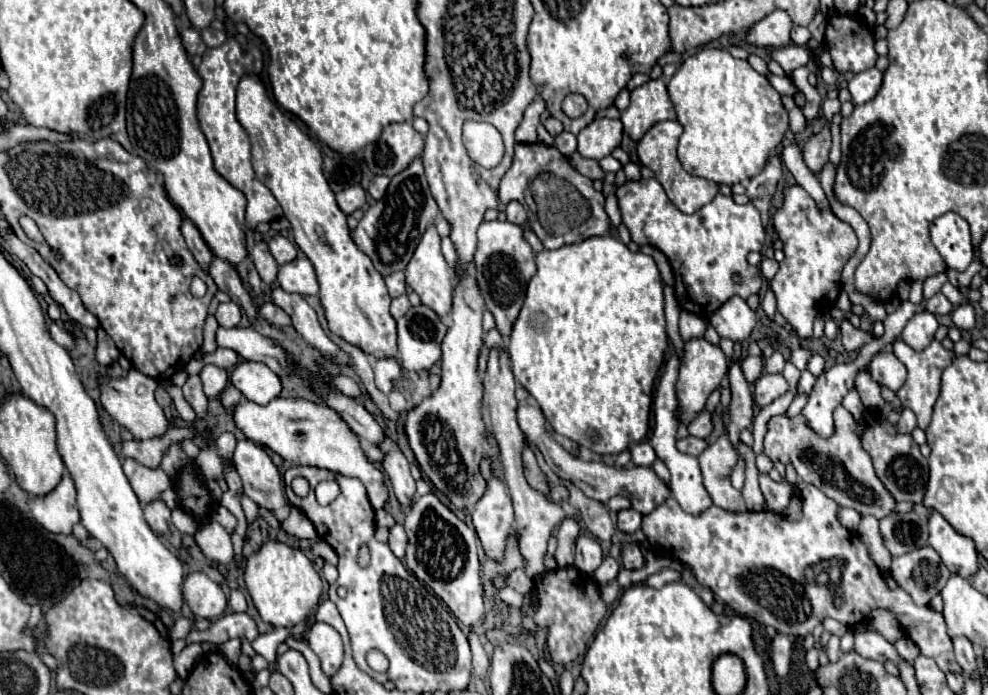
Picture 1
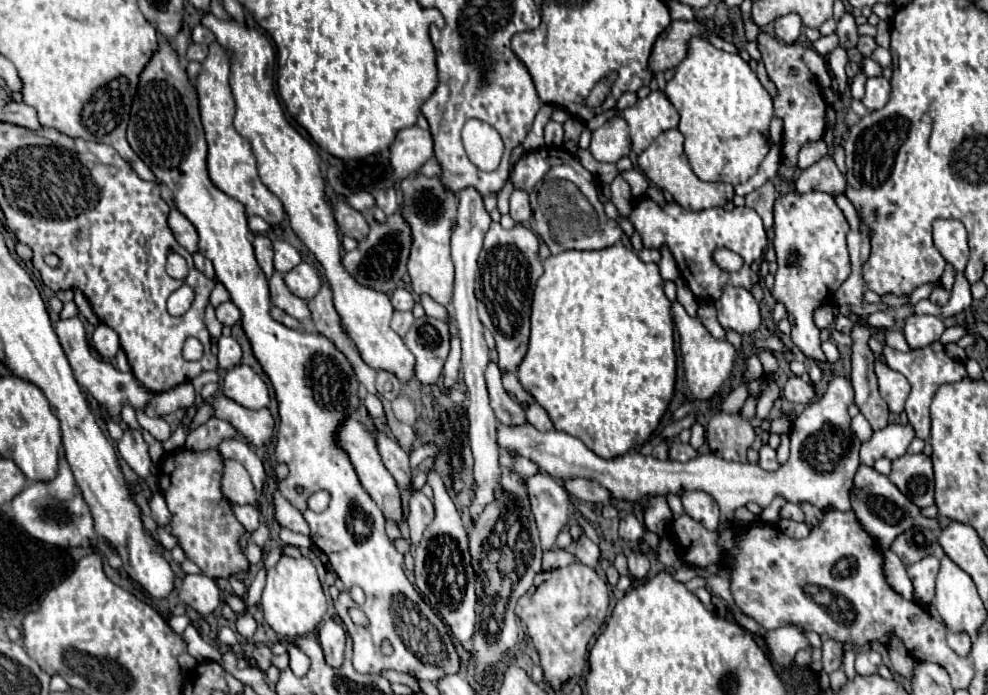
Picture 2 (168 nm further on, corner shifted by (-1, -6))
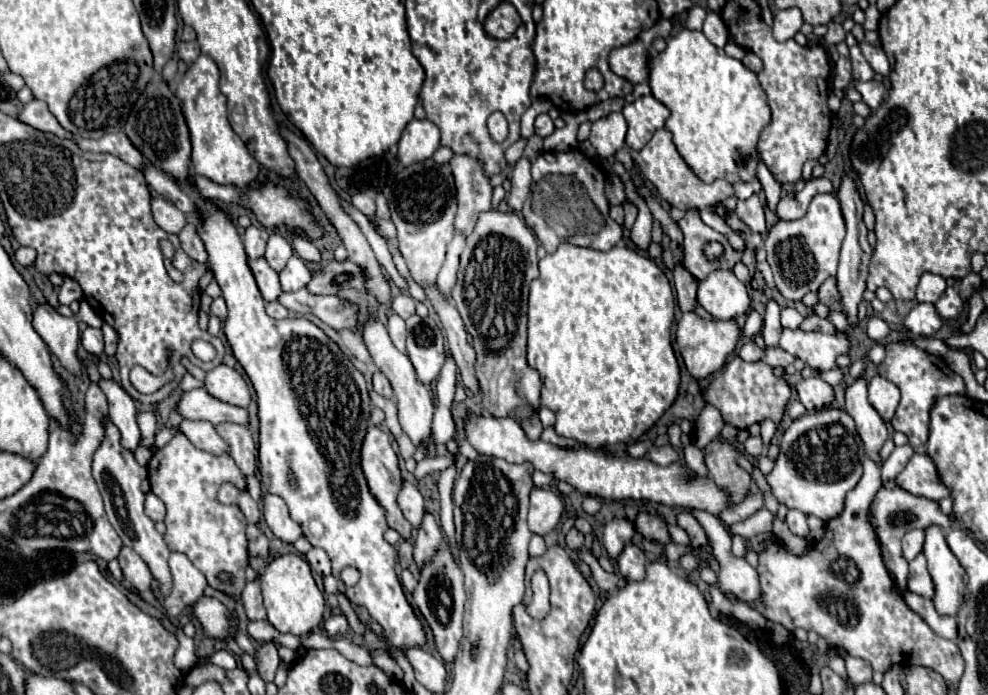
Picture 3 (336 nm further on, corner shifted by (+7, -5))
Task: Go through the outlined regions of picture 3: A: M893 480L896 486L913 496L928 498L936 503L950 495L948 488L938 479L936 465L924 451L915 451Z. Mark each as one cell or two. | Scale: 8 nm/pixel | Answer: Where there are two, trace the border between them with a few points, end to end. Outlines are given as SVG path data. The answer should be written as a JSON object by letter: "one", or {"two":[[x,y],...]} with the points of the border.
{"A":"one"}

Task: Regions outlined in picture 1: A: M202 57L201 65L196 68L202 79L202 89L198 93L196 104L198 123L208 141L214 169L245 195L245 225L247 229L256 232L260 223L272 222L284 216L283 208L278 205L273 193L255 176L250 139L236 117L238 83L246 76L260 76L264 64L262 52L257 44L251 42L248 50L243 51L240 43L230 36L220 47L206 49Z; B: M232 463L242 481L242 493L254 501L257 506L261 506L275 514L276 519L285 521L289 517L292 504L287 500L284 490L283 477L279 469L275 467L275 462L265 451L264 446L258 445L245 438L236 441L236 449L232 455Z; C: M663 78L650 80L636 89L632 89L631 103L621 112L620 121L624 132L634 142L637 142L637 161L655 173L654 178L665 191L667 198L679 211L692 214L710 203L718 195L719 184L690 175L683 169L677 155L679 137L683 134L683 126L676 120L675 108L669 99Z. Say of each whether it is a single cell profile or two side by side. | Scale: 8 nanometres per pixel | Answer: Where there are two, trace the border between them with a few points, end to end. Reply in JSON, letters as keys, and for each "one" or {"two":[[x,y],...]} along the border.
{"A":"one","B":"one","C":{"two":[[675,120],[660,120],[653,124],[637,142]]}}

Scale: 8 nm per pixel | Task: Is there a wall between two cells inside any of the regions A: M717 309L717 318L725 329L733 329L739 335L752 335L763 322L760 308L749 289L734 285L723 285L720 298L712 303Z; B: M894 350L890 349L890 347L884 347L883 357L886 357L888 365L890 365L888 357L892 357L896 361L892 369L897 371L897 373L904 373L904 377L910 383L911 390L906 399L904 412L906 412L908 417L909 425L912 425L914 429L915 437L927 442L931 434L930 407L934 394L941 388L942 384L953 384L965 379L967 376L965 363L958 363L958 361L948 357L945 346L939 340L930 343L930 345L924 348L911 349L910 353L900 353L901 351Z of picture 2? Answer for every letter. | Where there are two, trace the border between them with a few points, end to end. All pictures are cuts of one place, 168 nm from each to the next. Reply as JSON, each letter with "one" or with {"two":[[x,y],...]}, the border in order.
{"A":"one","B":"one"}

